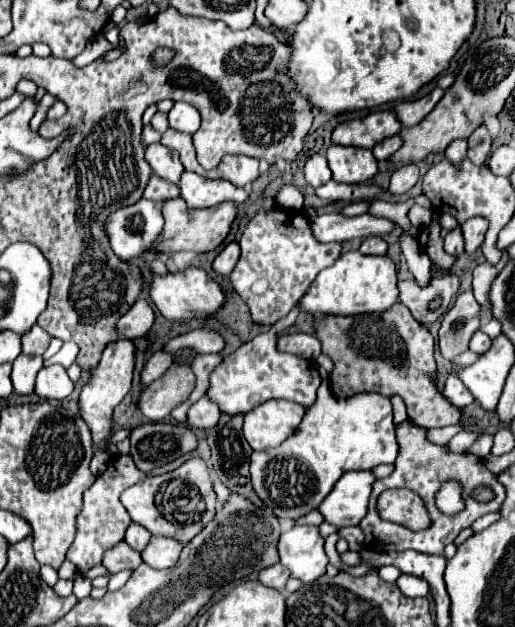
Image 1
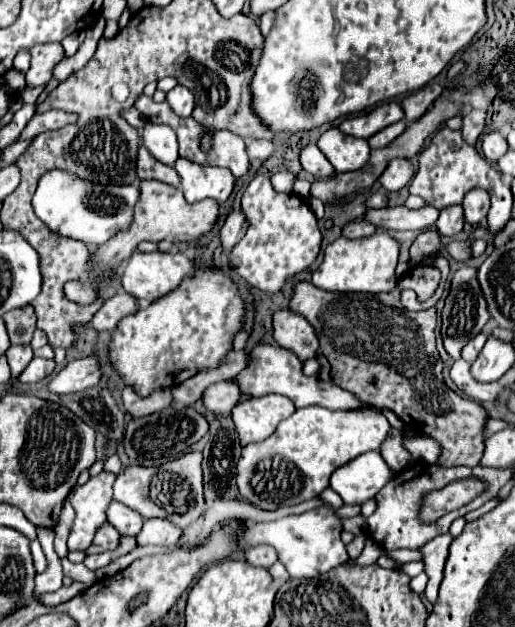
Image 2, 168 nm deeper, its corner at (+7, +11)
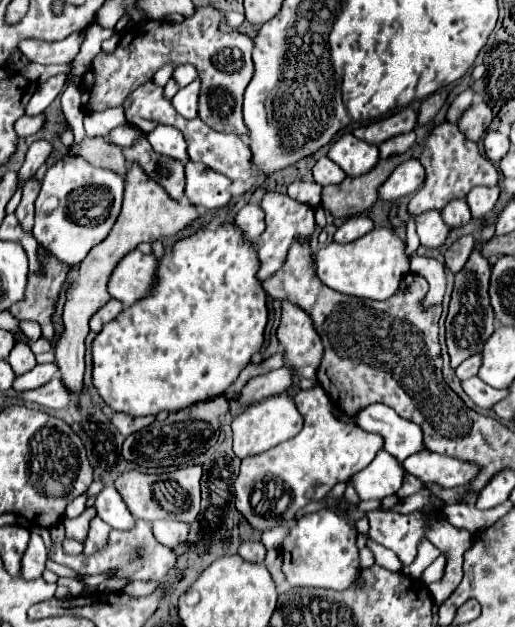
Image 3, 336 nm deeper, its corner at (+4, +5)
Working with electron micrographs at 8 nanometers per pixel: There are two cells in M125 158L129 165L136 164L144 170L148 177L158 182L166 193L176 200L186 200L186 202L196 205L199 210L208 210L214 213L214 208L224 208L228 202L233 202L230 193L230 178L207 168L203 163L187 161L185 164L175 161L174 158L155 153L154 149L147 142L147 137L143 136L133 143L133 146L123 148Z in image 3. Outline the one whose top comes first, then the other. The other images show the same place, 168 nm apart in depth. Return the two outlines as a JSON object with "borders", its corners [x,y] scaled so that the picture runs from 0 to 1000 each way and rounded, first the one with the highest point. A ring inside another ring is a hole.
{"borders":[[[[278,217],[258,228],[258,233],[239,236],[250,263],[264,262],[280,271],[287,282],[307,290],[322,308],[342,319],[359,316],[359,268],[350,257],[338,252],[301,244],[299,238]]],[[[363,257],[359,268],[359,319],[386,335],[416,340],[416,332],[435,332],[452,322],[447,284],[402,268],[394,260]]]]}

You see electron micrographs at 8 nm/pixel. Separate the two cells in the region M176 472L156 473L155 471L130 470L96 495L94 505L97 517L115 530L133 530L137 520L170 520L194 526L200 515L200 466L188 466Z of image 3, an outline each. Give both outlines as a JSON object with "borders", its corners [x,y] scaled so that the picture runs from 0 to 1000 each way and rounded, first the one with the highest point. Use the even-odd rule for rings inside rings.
{"borders":[[[[365,743],[342,753],[303,754],[301,751],[252,750],[221,767],[227,781],[252,820],[260,828],[287,831],[330,829],[355,833],[369,841],[377,839],[388,821],[388,759],[394,751],[388,743]]],[[[204,774],[204,778],[186,789],[181,807],[186,809],[188,825],[219,844],[235,847],[260,844],[266,828],[252,820],[245,802],[219,774]]]]}

